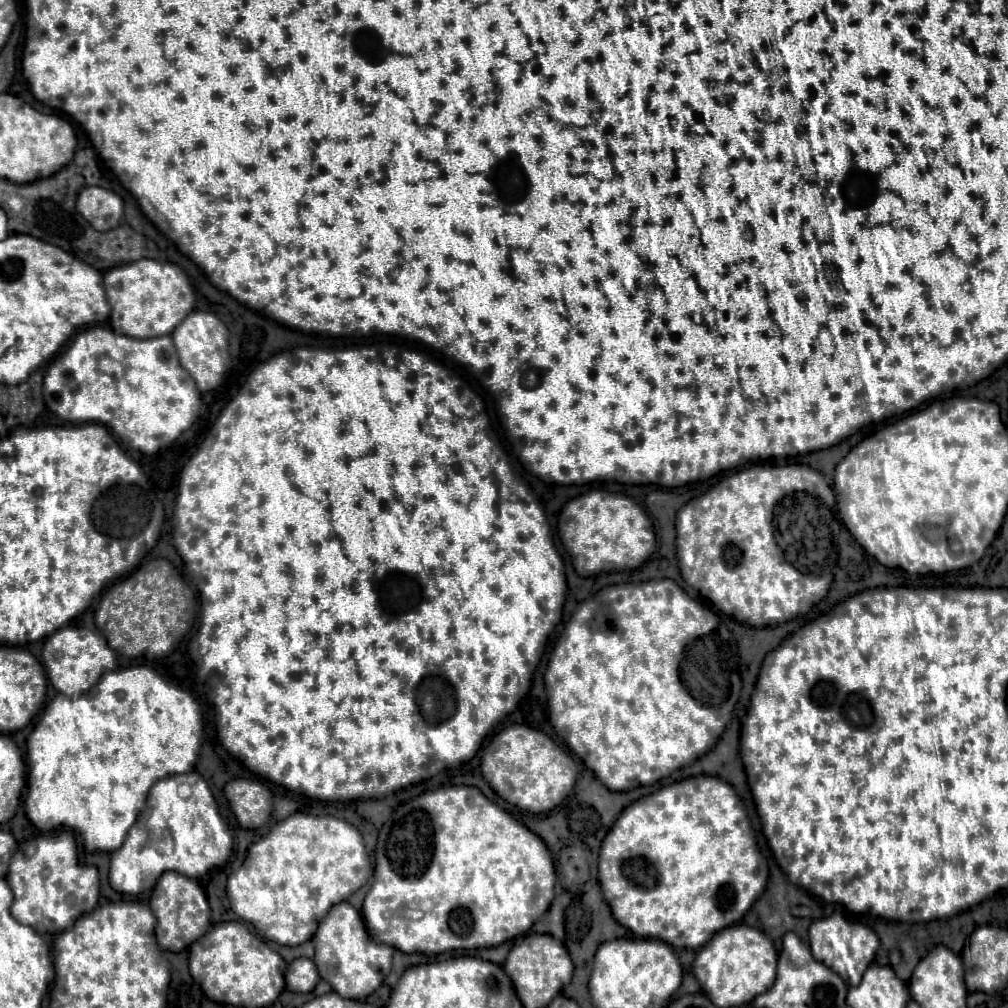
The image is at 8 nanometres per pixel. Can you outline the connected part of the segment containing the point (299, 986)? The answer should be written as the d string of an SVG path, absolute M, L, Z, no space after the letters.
M297 958L289 964L285 982L287 982L287 988L293 992L311 992L319 982L317 966L309 958Z

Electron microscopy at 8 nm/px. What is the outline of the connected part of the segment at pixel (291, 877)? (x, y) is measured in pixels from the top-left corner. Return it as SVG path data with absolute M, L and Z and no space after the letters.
M295 812L249 846L245 862L227 880L227 898L233 912L251 922L261 936L297 946L307 942L329 908L357 892L371 872L365 842L353 824Z

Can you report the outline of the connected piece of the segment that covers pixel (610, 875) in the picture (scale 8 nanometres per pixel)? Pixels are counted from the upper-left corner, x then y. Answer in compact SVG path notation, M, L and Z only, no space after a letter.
M695 776L695 778L675 782L671 786L665 786L659 792L633 802L631 806L627 806L621 812L621 816L615 820L613 828L605 836L601 852L599 852L599 882L601 882L603 896L609 902L615 920L621 926L625 926L627 930L631 930L635 936L639 936L639 938L657 938L657 940L669 942L669 946L673 946L673 948L697 950L705 942L709 942L709 938L715 932L737 924L745 916L745 912L751 908L751 904L763 894L765 884L767 884L767 860L763 858L763 854L759 852L759 848L755 844L753 828L749 824L745 806L741 802L741 798L737 796L737 792L733 790L733 786L719 780L719 778L715 778L715 776Z

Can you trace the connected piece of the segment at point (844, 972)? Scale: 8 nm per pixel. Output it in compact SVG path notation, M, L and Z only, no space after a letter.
M833 914L829 918L821 918L811 924L809 944L811 944L813 958L817 958L821 964L825 964L831 970L835 970L837 974L841 974L841 978L845 978L845 982L849 986L857 986L857 982L861 982L861 974L875 960L875 952L879 948L879 938L869 926L863 926L857 922L847 922L841 914Z

